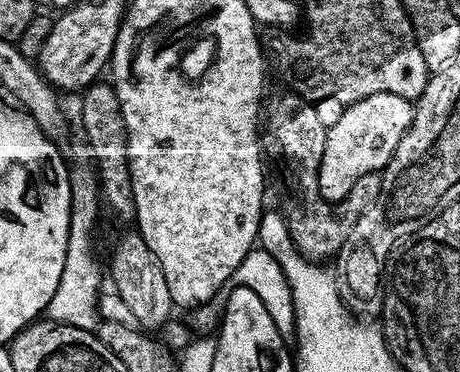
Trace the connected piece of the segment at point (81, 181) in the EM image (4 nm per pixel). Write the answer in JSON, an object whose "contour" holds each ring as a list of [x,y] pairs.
{"contour":[[[83,170],[74,171],[71,174],[71,223],[65,252],[65,268],[61,272],[57,292],[53,292],[45,311],[46,317],[51,317],[52,323],[94,331],[101,321],[101,315],[99,315],[99,262],[95,259],[95,242],[91,239],[95,234],[95,221],[99,218],[99,206],[101,207],[101,186],[96,175],[94,173],[86,174]]]}

